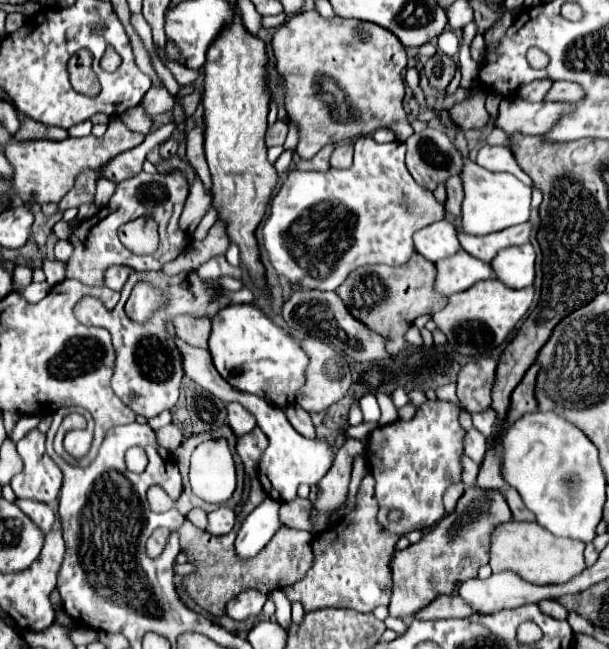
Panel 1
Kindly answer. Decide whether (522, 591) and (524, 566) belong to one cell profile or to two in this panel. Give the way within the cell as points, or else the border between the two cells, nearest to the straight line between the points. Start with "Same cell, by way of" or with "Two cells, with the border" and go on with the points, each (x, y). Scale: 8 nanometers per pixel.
Two cells, with the border (493, 573), (510, 571), (517, 574), (522, 580), (540, 586), (546, 584), (565, 584), (571, 581)

